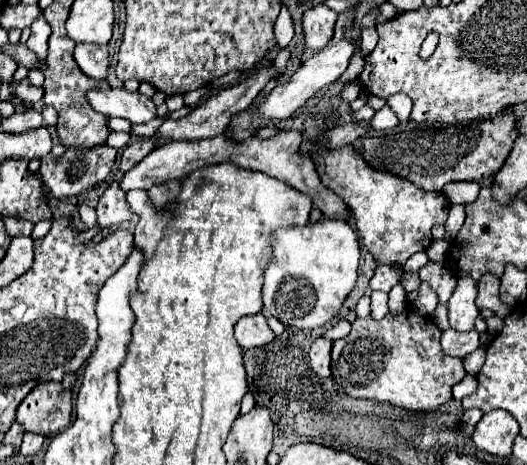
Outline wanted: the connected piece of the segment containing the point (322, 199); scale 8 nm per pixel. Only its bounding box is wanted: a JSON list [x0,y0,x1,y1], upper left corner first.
[118,130,352,222]

